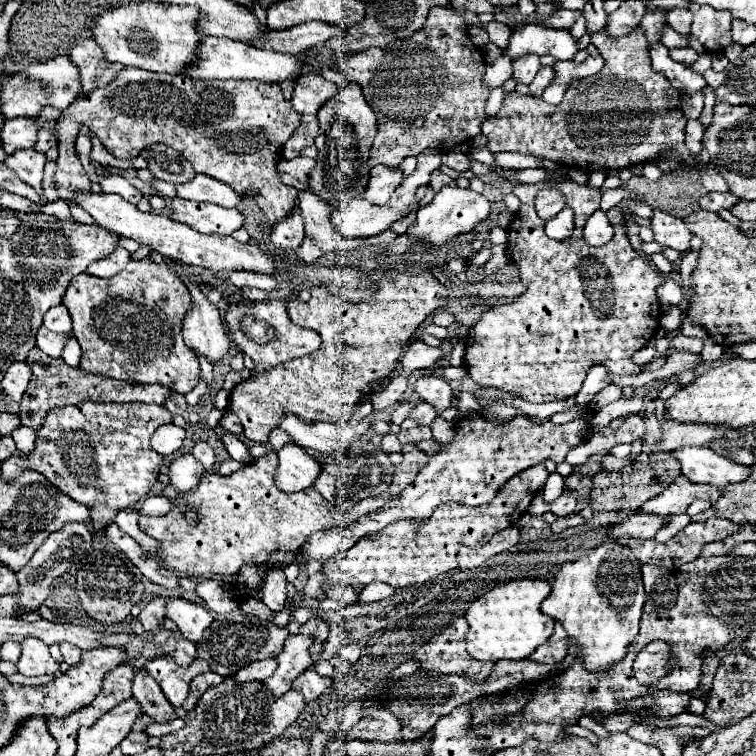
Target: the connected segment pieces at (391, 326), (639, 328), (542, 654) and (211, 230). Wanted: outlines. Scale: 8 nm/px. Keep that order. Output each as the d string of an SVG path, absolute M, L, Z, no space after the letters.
M372 271L372 277L380 281L380 289L364 305L348 305L348 301L324 293L324 289L312 289L308 303L288 301L290 319L320 333L322 345L312 355L254 375L232 389L230 409L240 417L248 441L268 443L270 431L280 425L278 419L284 415L296 415L304 423L350 419L356 405L374 391L376 381L398 369L400 355L418 325L448 303L446 287L428 271L418 275Z
M516 185L514 195L520 199L520 209L516 211L508 229L508 253L514 265L520 269L520 281L526 291L512 303L494 305L478 323L468 331L464 369L480 387L496 387L500 391L518 395L530 403L548 403L572 397L580 391L590 367L604 365L616 375L638 375L640 365L632 361L632 355L640 351L654 335L660 317L660 303L656 297L656 287L664 283L664 277L656 267L632 249L626 235L626 215L622 207L612 207L608 217L614 227L614 237L602 245L592 247L584 241L584 225L588 221L586 211L586 187L576 185L570 199L570 207L576 211L574 235L566 241L554 241L544 233L544 221L534 211L534 197L544 185Z
M558 641L558 643L544 643L540 645L528 659L536 661L536 663L560 663L566 657L566 641Z
M172 199L170 217L192 229L208 235L232 235L236 229L244 225L244 213L238 209L226 209L214 203L200 203L190 199Z

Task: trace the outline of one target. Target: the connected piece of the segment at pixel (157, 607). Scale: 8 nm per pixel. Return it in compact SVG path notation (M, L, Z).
M156 597L152 599L138 615L138 621L144 625L146 631L154 631L162 625L162 621L166 619L166 601L164 597Z

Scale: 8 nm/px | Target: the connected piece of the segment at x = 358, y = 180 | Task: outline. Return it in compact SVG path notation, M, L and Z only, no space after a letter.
M346 85L340 89L338 97L328 101L318 111L320 133L316 137L316 167L308 175L310 191L316 193L322 201L326 201L332 209L342 207L350 199L362 197L368 187L370 167L368 167L368 151L378 133L378 123L372 107L364 101L358 85Z

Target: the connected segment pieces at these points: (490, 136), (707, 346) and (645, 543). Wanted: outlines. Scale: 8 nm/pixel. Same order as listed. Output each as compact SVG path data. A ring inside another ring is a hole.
M604 27L594 33L590 41L600 49L604 67L566 91L562 101L566 115L556 115L556 105L548 105L540 97L510 93L500 113L482 125L482 133L488 139L486 147L492 153L514 151L546 157L568 167L612 171L648 163L664 153L680 153L680 163L700 167L698 171L706 191L726 193L728 185L718 169L712 163L700 165L700 157L686 149L686 117L680 109L680 93L662 73L652 69L644 31L634 27L634 31L624 37L610 37Z
M709 336L703 340L703 346L703 350L700 354L704 363L715 361L719 359L724 353L724 347L714 343L714 340Z
M712 517L712 519L706 519L704 523L690 523L664 545L658 545L656 541L648 541L648 539L628 539L626 545L632 549L634 557L640 563L652 563L652 565L668 567L668 569L678 569L682 563L688 563L688 561L694 561L696 557L700 557L704 545L714 543L714 541L724 541L726 537L734 535L738 531L738 527L740 527L738 523L732 523L732 521L726 521L720 517Z

